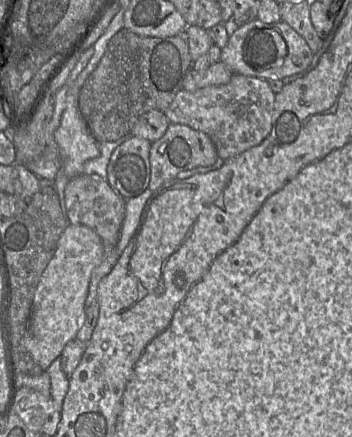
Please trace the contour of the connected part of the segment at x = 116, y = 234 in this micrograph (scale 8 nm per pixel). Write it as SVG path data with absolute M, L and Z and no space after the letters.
M82 174L71 178L65 191L65 207L70 224L85 225L93 229L101 238L104 247L104 257L91 275L87 298L81 326L77 332L76 340L87 345L97 324L98 308L98 286L100 281L107 276L119 259L117 244L120 237L121 227L125 218L126 206L123 199L101 176L97 174Z

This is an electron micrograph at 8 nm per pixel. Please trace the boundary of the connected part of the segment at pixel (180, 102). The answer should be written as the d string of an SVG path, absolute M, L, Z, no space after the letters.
M233 74L227 84L178 92L164 112L170 123L187 125L208 135L226 161L259 145L270 133L275 95L267 80Z

